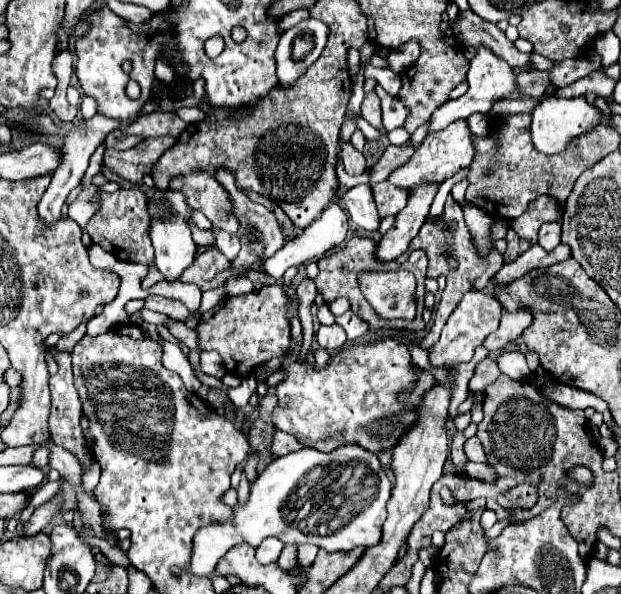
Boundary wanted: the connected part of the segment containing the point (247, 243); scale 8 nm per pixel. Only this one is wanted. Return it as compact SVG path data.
M221 172L221 174L217 176L217 180L219 180L219 182L225 186L225 190L229 192L229 196L231 196L231 200L233 200L235 216L237 216L237 220L239 220L239 224L241 224L241 232L239 232L239 238L241 238L241 252L239 252L239 256L231 262L231 268L229 268L227 272L215 276L215 280L207 282L207 284L203 286L203 290L209 290L209 288L219 286L227 276L235 274L237 270L253 268L255 264L261 264L261 254L275 254L277 250L281 250L281 248L285 246L285 236L281 234L281 228L277 226L277 218L275 218L273 212L269 212L263 204L251 202L251 200L245 196L245 192L235 186L235 178L233 178L231 172Z

